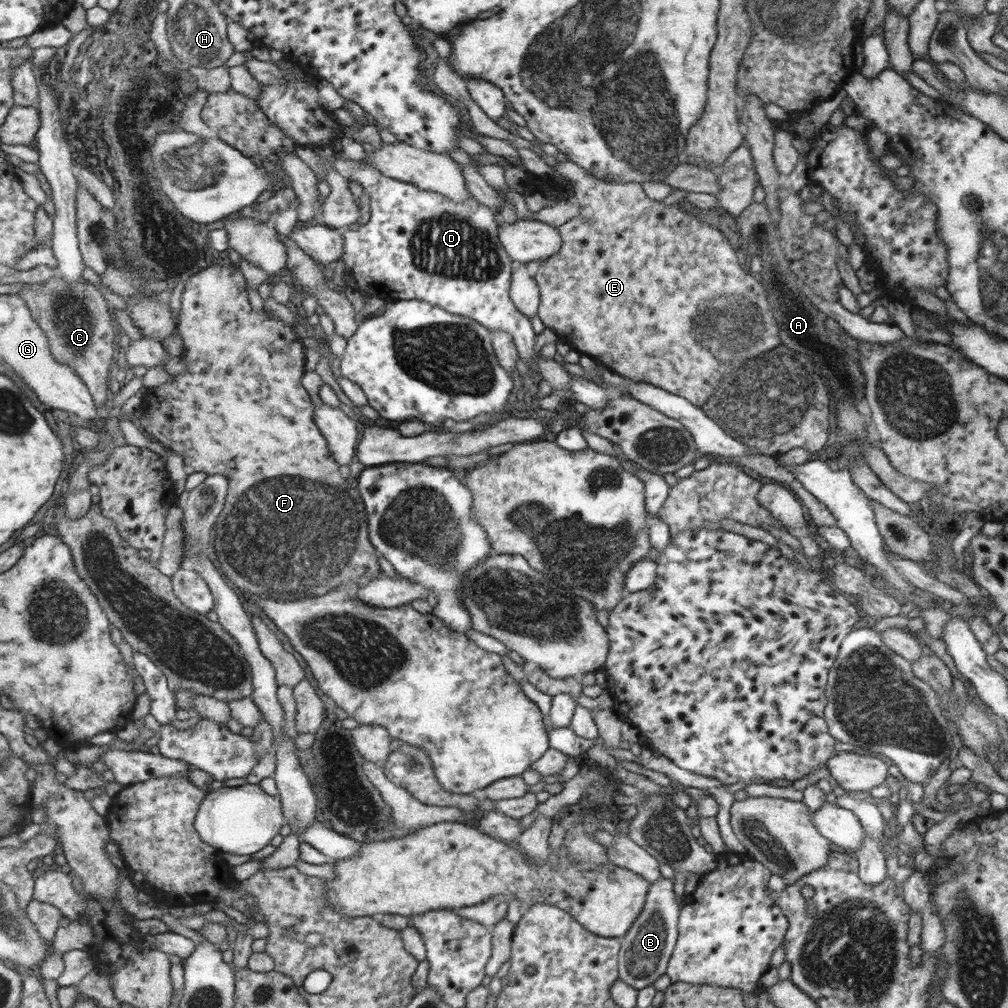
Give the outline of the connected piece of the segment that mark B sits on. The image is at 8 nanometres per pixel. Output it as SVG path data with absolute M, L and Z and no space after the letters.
M659 877L650 884L645 906L628 932L620 939L619 978L625 985L639 991L651 984L657 976L666 972L669 957L676 946L678 934L677 912L679 906L675 902L673 889L676 887L674 878Z

